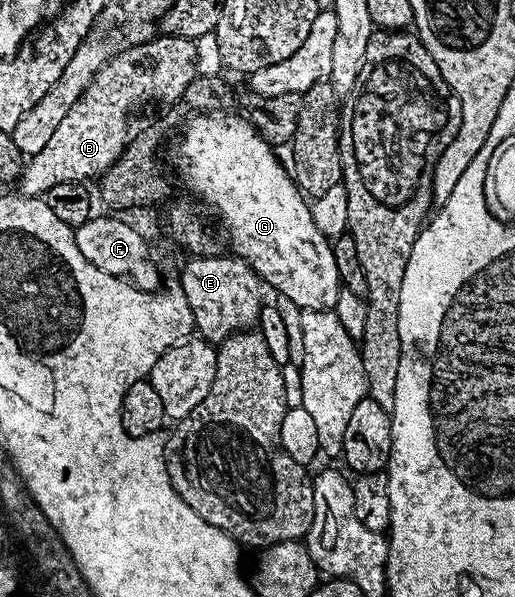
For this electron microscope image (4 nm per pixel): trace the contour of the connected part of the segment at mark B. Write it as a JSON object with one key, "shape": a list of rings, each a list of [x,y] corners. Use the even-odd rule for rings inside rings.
{"shape":[[[176,34],[157,36],[148,42],[126,48],[114,56],[90,80],[78,100],[62,116],[58,128],[50,136],[42,152],[31,155],[24,163],[18,179],[19,193],[43,196],[54,184],[87,183],[88,178],[99,179],[122,156],[128,145],[128,113],[143,104],[144,98],[172,102],[184,98],[186,88],[197,77],[196,43]]]}

